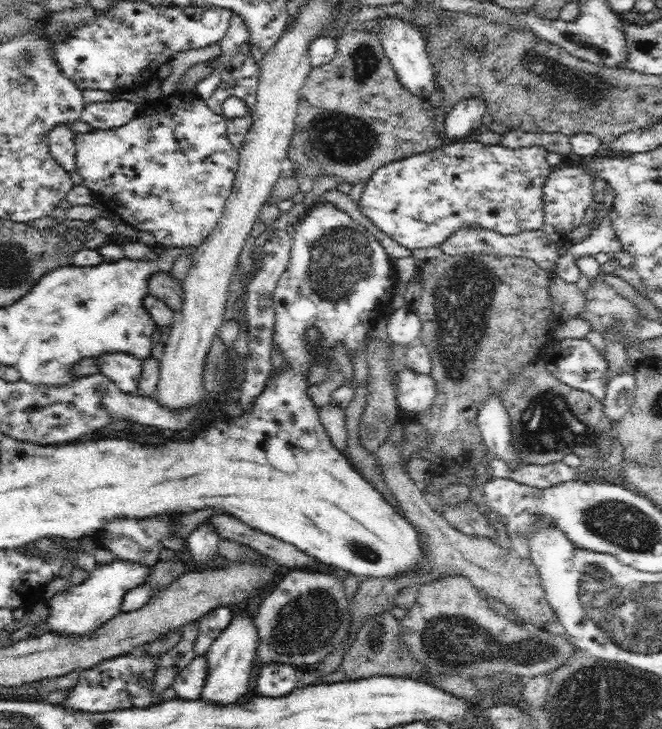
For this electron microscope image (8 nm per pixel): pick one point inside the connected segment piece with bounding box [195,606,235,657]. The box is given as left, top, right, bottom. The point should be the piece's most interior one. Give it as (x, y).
(215, 622)

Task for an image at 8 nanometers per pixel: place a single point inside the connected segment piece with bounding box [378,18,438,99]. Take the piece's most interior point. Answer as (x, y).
(403, 43)

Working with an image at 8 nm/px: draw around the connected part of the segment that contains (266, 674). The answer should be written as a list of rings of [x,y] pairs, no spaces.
[[[271,663],[260,667],[254,673],[257,675],[257,686],[253,692],[278,698],[288,696],[296,688],[300,670],[290,664]]]

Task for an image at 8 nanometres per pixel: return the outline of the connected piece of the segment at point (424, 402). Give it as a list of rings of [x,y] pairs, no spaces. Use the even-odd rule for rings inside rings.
[[[404,367],[399,372],[397,406],[406,418],[414,421],[416,414],[430,408],[436,396],[435,381],[430,374],[420,374]]]

